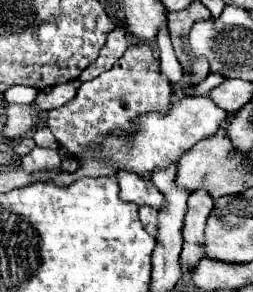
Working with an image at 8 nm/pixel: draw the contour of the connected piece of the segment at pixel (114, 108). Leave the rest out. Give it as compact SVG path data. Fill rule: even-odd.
M134 44L124 52L120 60L116 60L108 72L102 72L94 80L84 82L68 104L50 110L48 128L62 148L66 148L72 156L80 156L80 152L84 152L84 148L88 148L96 136L112 132L112 128L128 128L128 120L132 116L168 108L168 104L172 104L170 98L172 86L164 76L160 76L158 60L154 58L150 46Z

